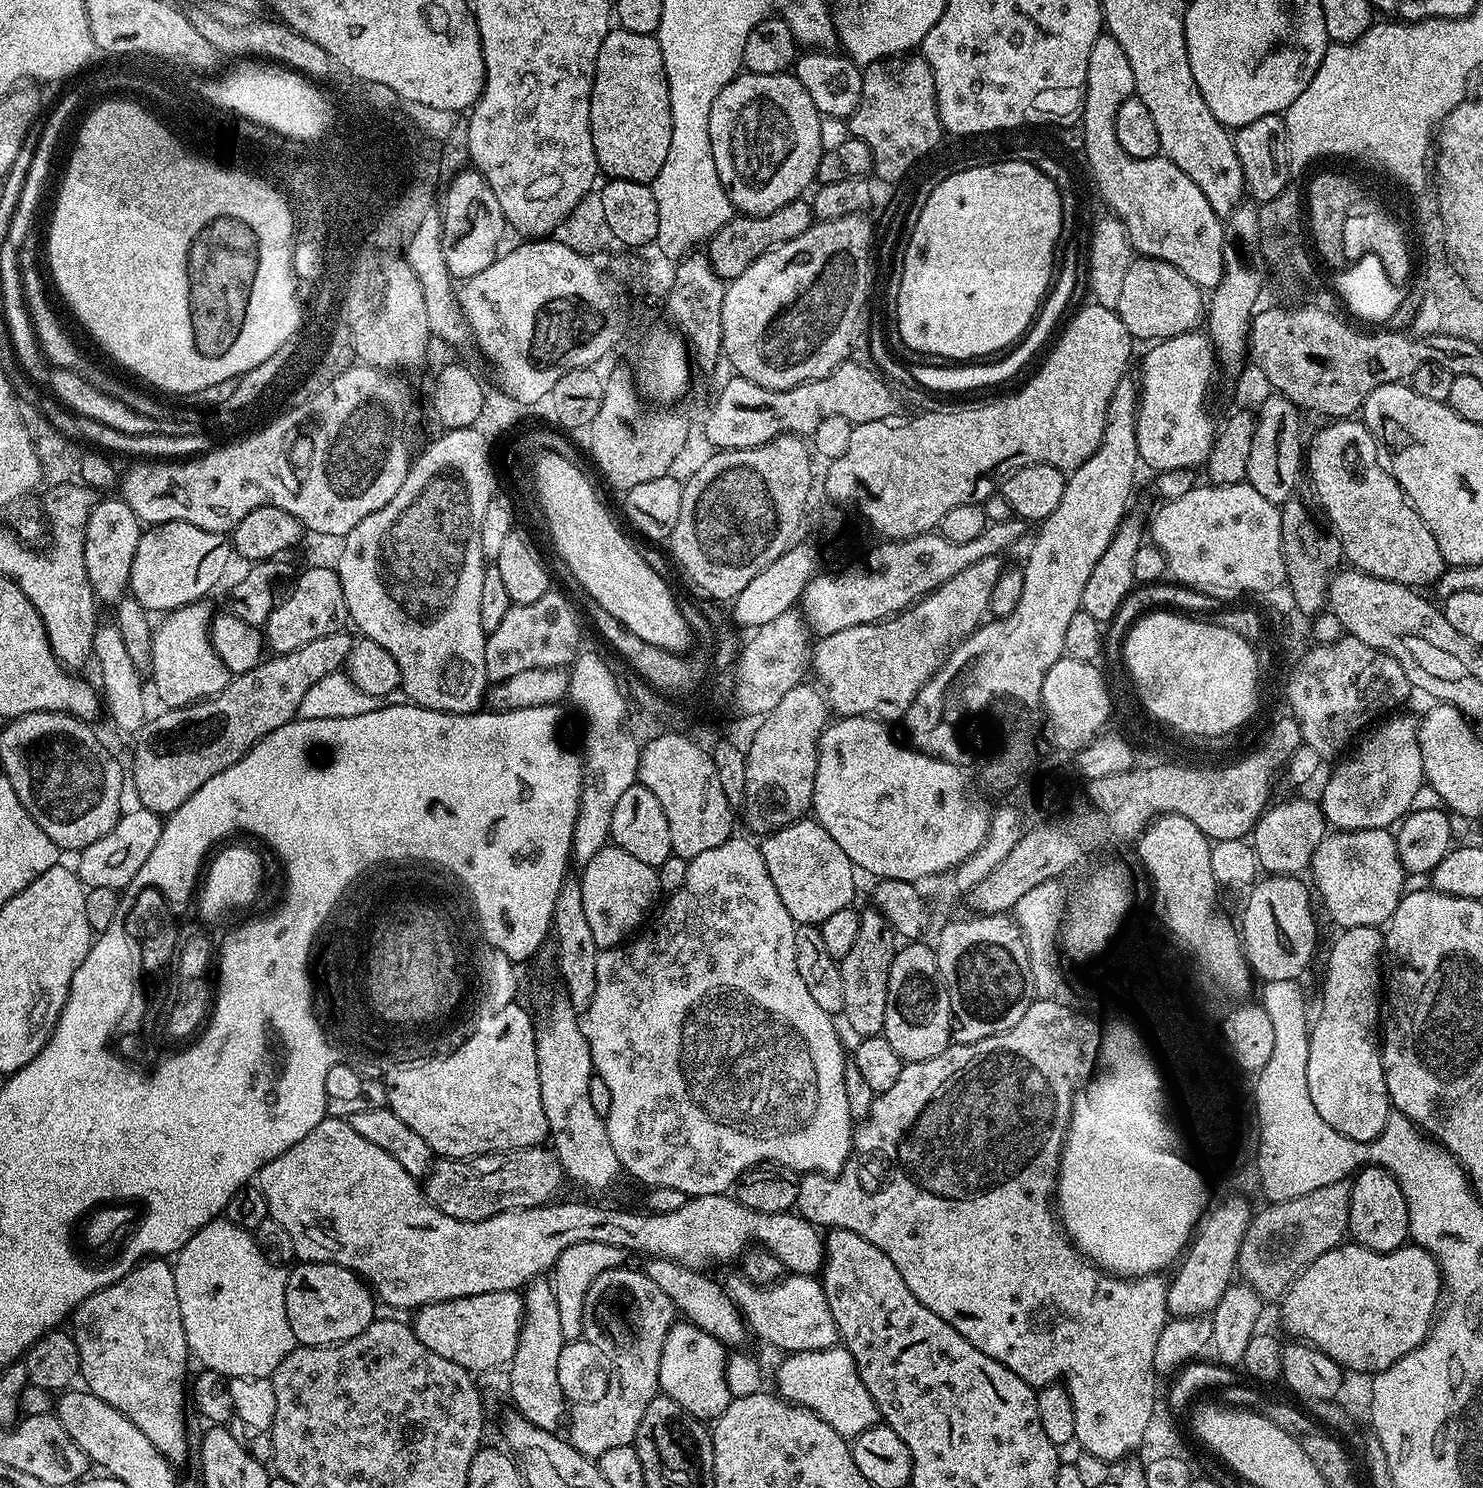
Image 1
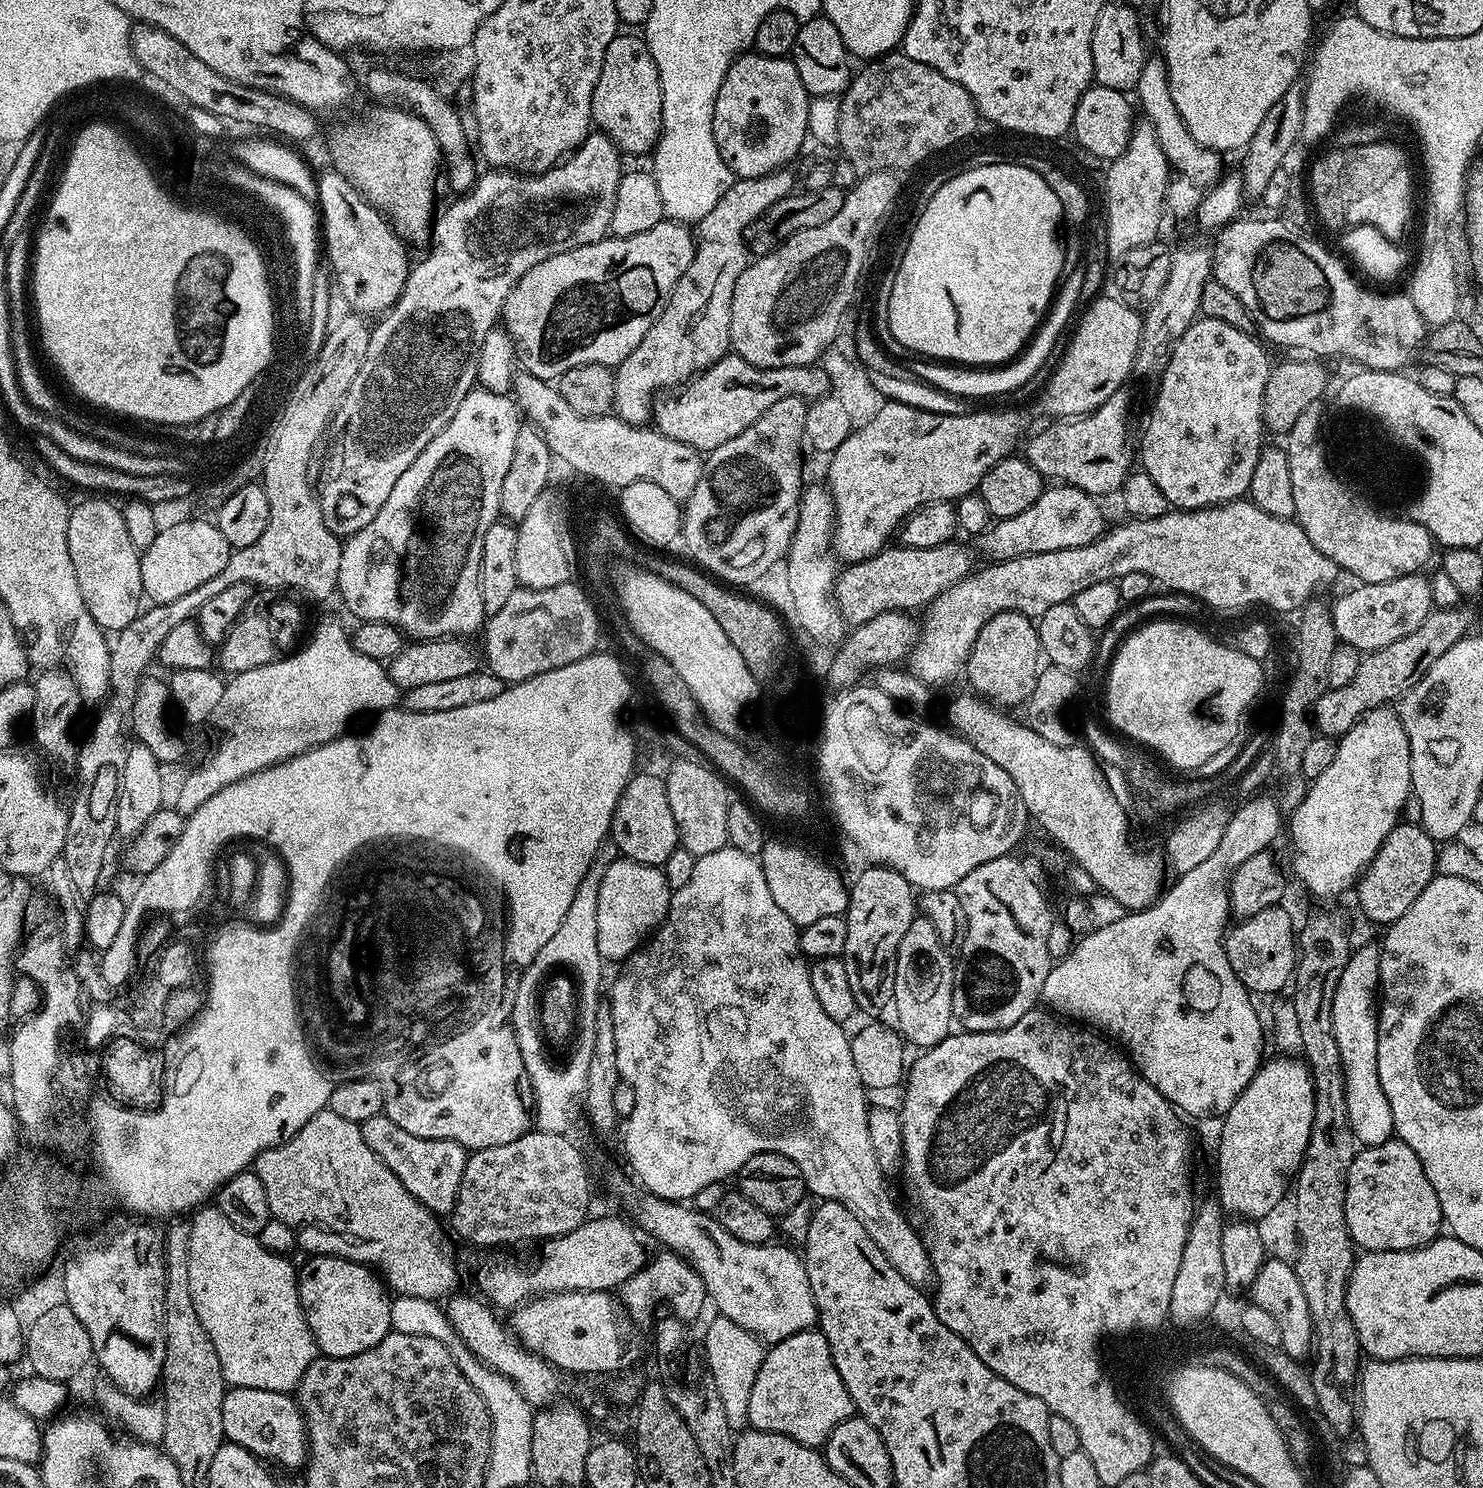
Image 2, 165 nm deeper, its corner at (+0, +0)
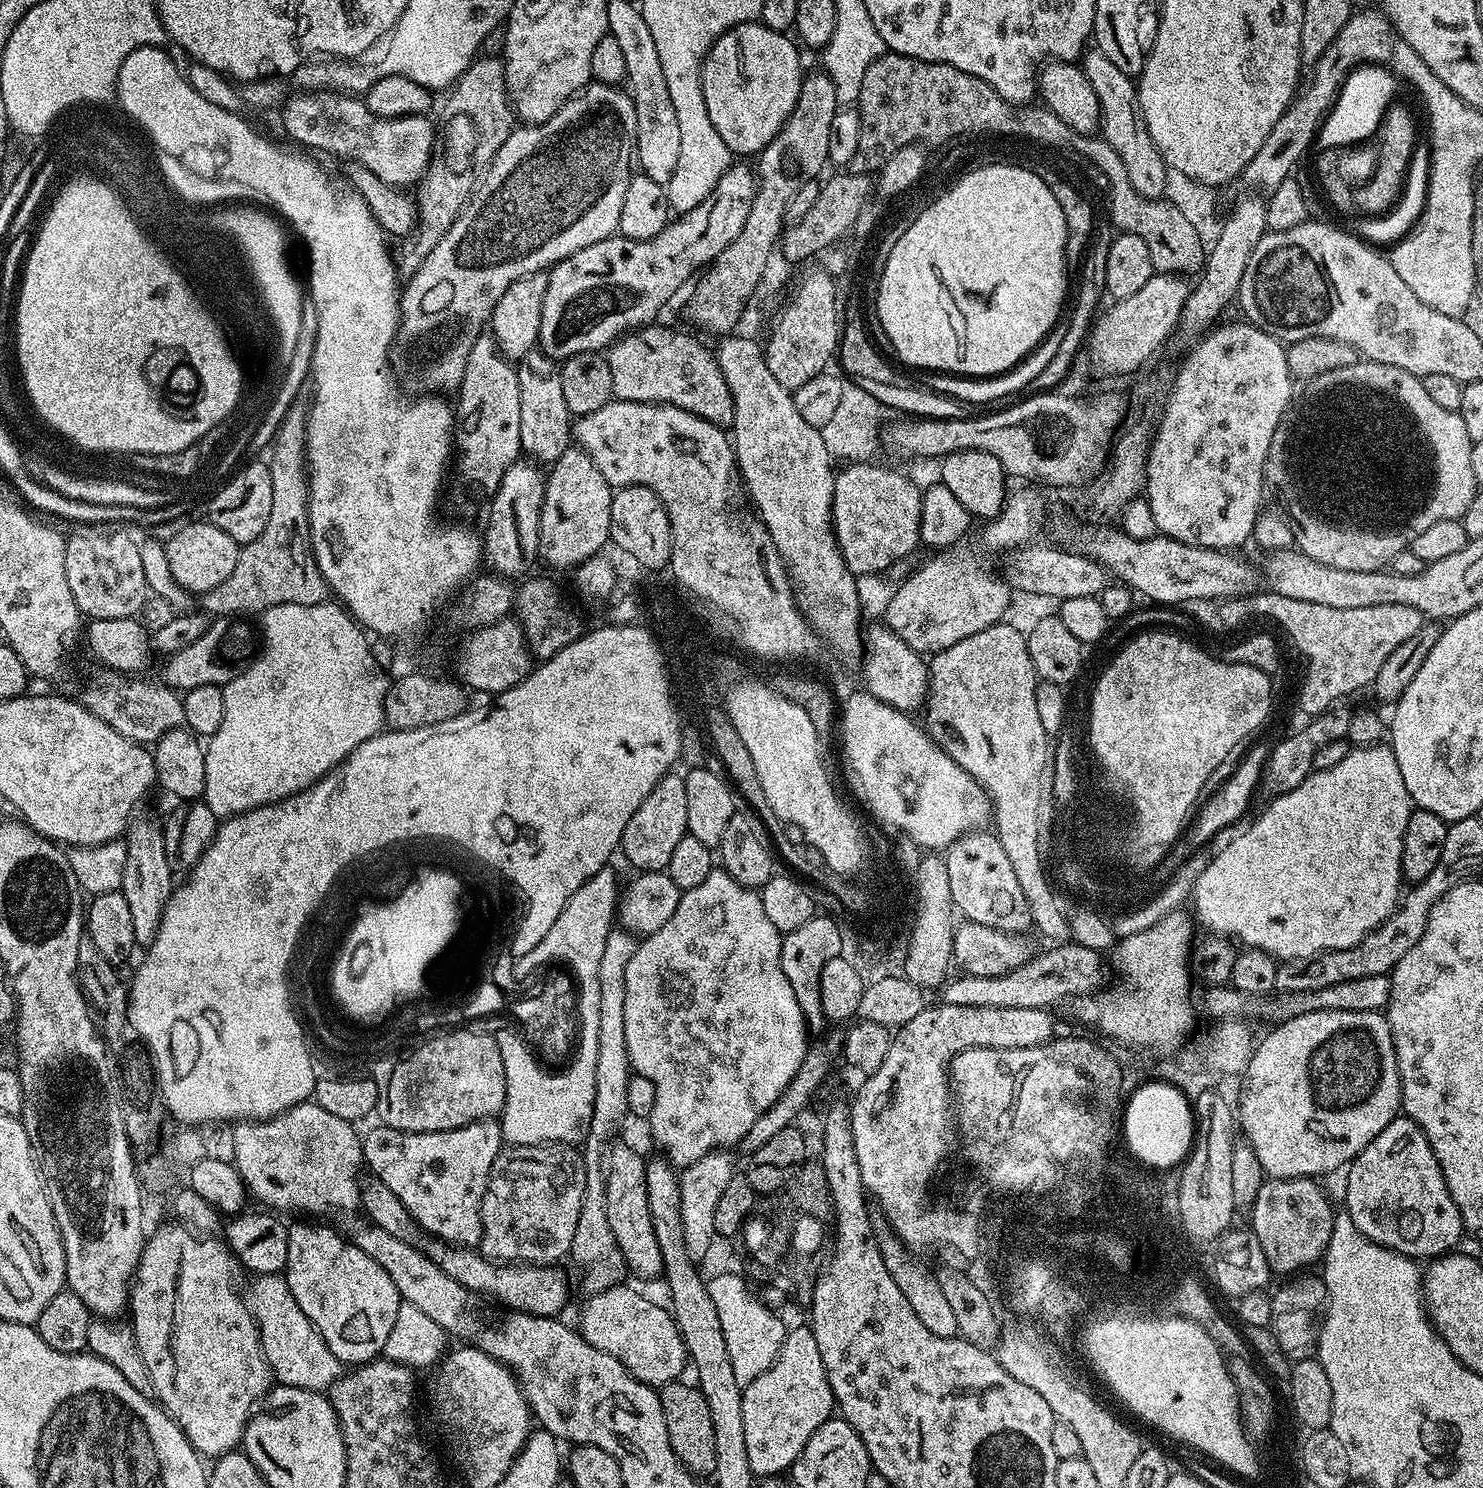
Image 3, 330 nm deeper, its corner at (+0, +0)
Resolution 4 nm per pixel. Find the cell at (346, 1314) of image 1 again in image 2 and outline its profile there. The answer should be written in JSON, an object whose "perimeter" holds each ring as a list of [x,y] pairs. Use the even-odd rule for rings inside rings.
{"perimeter":[[[313,1255],[298,1268],[298,1294],[300,1305],[304,1311],[306,1322],[316,1339],[317,1349],[325,1356],[334,1358],[350,1358],[362,1354],[362,1350],[370,1350],[370,1346],[378,1346],[382,1338],[392,1331],[390,1326],[390,1306],[393,1297],[383,1280],[373,1269],[364,1264],[356,1264],[341,1256]]]}

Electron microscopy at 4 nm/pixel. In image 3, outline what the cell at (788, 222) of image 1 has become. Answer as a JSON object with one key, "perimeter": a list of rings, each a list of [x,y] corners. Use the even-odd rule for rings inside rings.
{"perimeter":[[[851,170],[837,171],[837,176],[826,179],[820,185],[818,202],[810,206],[810,211],[800,220],[793,220],[785,227],[778,248],[792,266],[799,260],[836,244],[844,235],[848,236],[856,224],[861,223],[873,195],[874,180],[871,175]]]}

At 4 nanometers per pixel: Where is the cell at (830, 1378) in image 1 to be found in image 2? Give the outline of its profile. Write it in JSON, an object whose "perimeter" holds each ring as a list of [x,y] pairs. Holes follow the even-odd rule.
{"perimeter":[[[809,1330],[790,1334],[790,1338],[778,1341],[765,1351],[764,1361],[758,1370],[758,1378],[754,1378],[754,1390],[750,1390],[750,1414],[748,1422],[751,1427],[763,1432],[773,1432],[794,1438],[807,1448],[819,1449],[828,1441],[829,1434],[846,1418],[854,1415],[852,1399],[842,1382],[842,1374],[834,1366],[834,1358],[830,1354],[830,1346],[824,1333]]]}

